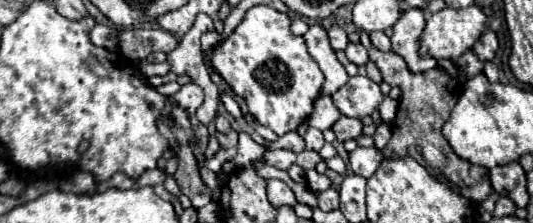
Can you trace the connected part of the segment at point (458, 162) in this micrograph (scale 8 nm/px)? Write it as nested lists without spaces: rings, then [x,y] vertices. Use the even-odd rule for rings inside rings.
[[[361,31],[359,35],[361,35],[361,45],[369,51],[369,59],[381,69],[383,81],[387,81],[389,85],[399,85],[403,91],[403,95],[399,99],[397,117],[391,123],[393,135],[385,147],[385,159],[411,155],[417,161],[421,161],[421,157],[423,157],[425,163],[431,165],[443,179],[447,179],[463,197],[467,197],[471,201],[487,199],[489,193],[493,191],[491,181],[489,181],[489,169],[485,169],[481,165],[473,165],[473,163],[461,159],[459,155],[455,155],[455,151],[451,149],[451,145],[447,143],[447,139],[441,133],[445,121],[449,119],[449,113],[453,111],[453,107],[457,103],[459,83],[453,77],[449,77],[441,67],[415,75],[407,69],[407,63],[397,53],[383,53],[383,51],[375,49],[373,43],[369,41],[367,31]]]

